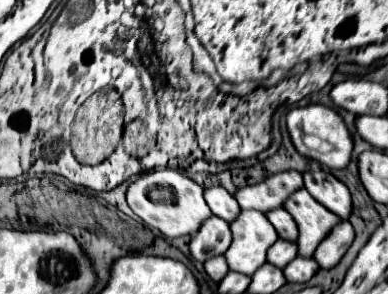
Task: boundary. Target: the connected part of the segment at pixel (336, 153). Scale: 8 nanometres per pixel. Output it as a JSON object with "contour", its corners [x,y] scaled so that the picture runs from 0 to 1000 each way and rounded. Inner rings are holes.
{"contour":[[[838,357],[755,364],[755,371],[740,384],[740,446],[745,446],[750,486],[760,493],[760,507],[765,507],[781,534],[812,541],[812,548],[822,548],[827,561],[838,561],[838,568],[848,568],[848,575],[884,575],[884,568],[899,554],[899,541],[905,541],[910,473],[905,473],[894,432],[889,432],[884,405],[879,405],[858,371],[848,371],[848,364],[838,364]],[[791,459],[817,466],[817,473],[827,473],[827,480],[838,480],[838,486],[853,486],[853,493],[843,493],[843,514],[838,514],[838,520],[827,520],[827,514],[817,514],[817,507],[796,507],[796,500],[786,493],[786,480],[781,480]]]}

